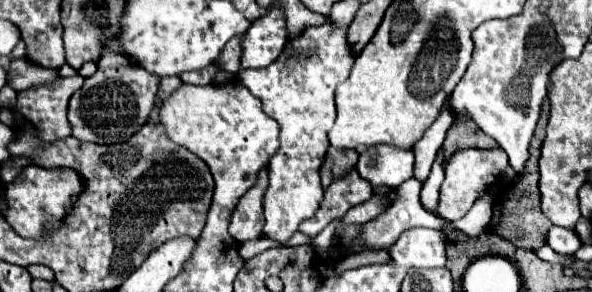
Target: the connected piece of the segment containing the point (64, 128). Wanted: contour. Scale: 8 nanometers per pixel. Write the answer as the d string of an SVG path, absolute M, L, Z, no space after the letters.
M75 75L67 79L57 79L57 83L33 87L29 91L21 91L17 95L19 113L29 119L41 139L55 141L71 135L71 127L67 121L67 103L69 97L81 89L85 77Z

